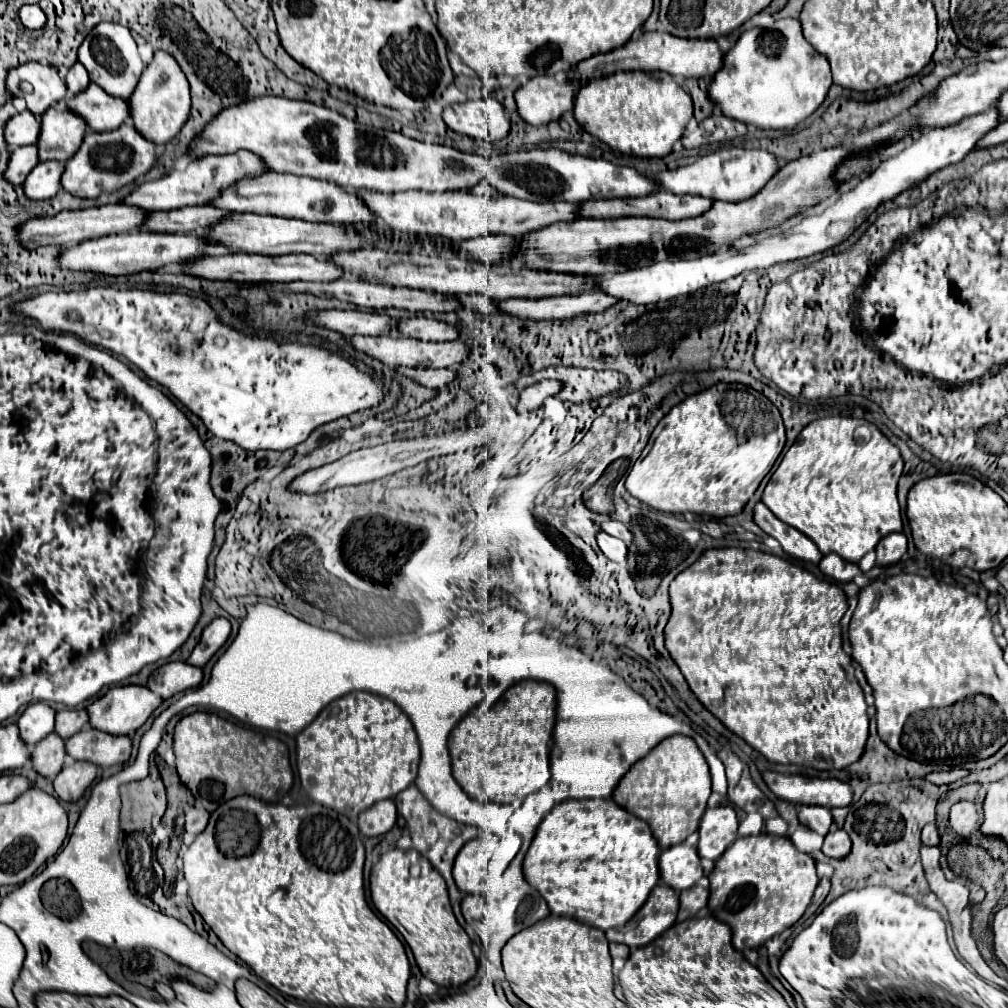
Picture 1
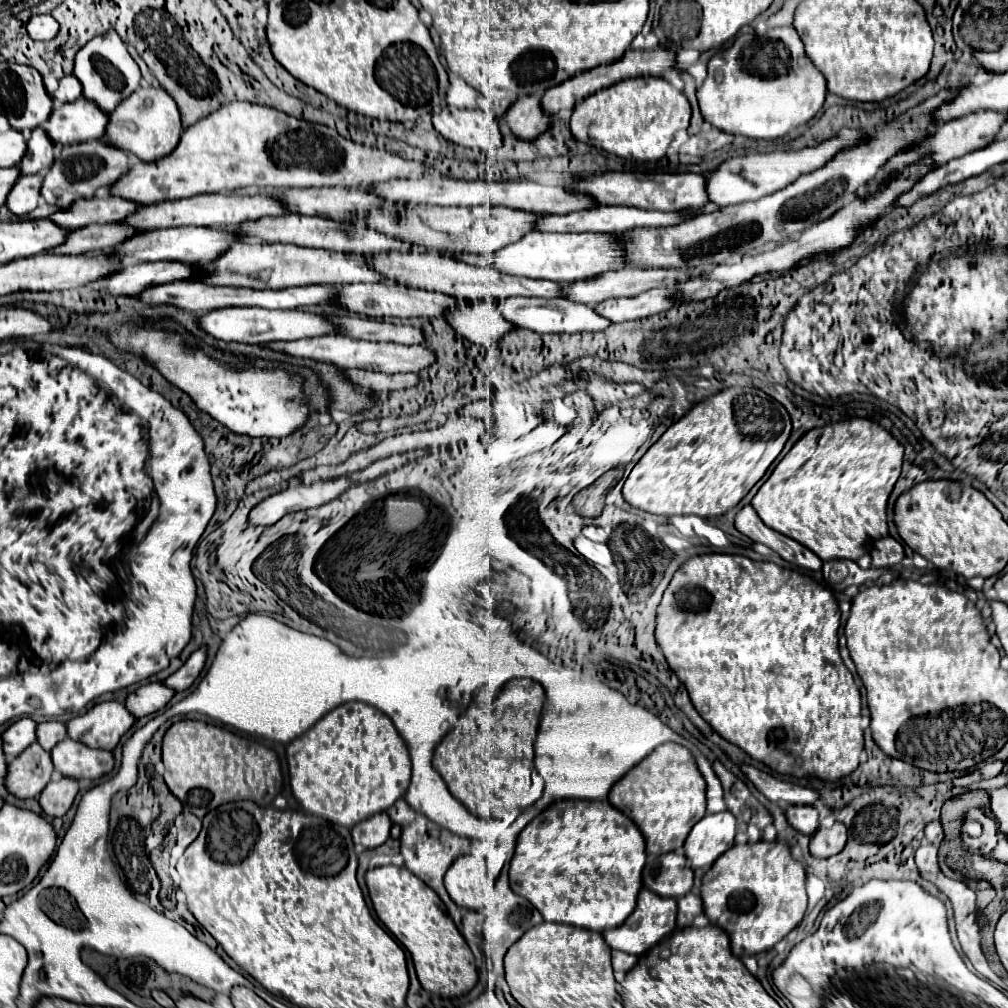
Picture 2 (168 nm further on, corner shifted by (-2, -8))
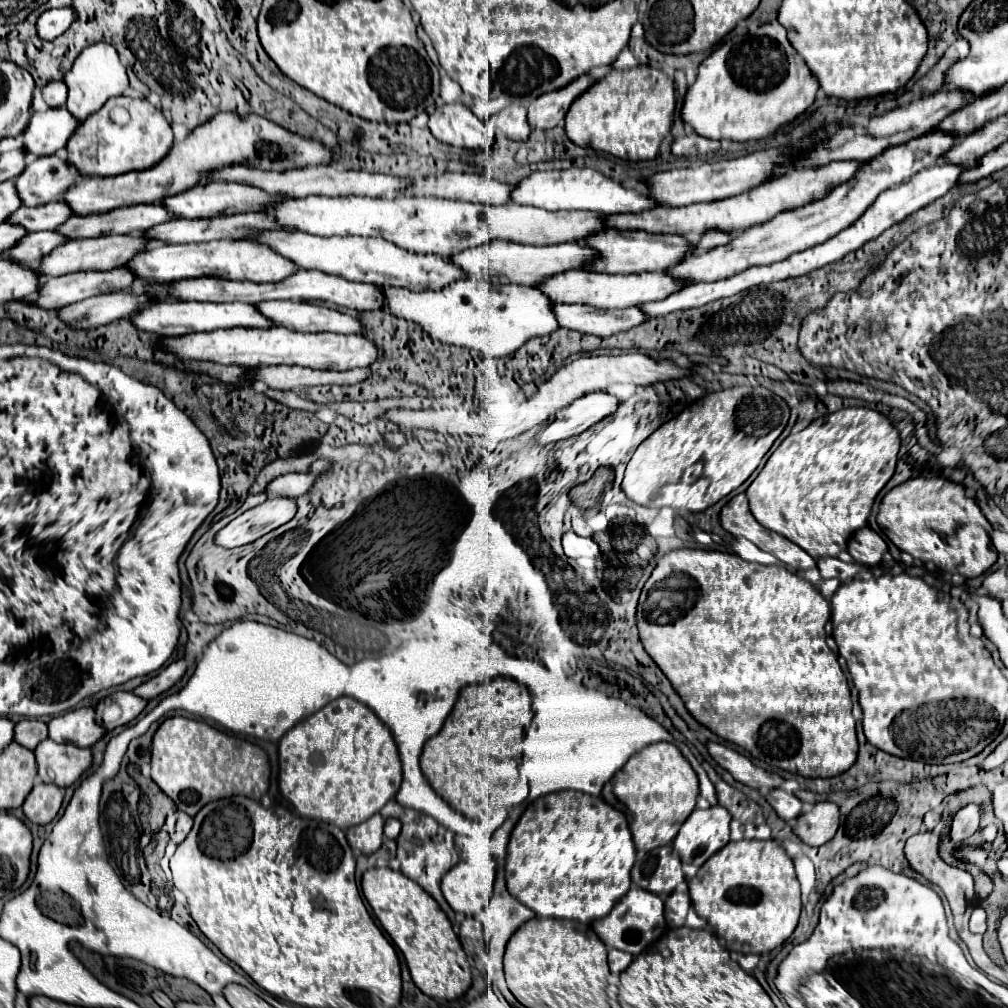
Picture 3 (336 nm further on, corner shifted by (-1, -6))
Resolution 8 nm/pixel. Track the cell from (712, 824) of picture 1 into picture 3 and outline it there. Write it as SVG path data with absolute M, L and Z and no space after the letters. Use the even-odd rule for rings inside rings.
M716 805L710 809L696 809L680 827L674 849L682 863L702 867L716 851L730 841L730 813Z

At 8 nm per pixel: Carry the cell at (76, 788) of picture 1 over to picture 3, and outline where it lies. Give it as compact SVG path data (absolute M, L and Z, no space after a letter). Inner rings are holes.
M36 781L36 785L30 791L30 795L26 797L22 809L24 809L24 815L32 823L46 825L58 815L60 807L62 807L62 799L64 799L64 795L56 785Z

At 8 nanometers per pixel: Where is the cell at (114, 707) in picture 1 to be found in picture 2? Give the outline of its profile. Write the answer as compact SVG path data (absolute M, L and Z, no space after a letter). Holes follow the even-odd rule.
M105 701L91 707L83 715L69 719L65 723L65 729L73 741L83 741L83 745L93 749L111 751L133 723L135 719L123 707L123 703Z

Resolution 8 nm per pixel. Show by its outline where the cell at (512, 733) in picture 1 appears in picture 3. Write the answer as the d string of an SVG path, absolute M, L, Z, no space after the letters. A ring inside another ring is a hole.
M498 677L486 685L468 685L448 715L442 731L426 741L420 765L436 789L456 811L474 821L504 821L512 807L528 797L528 779L516 769L522 739L532 721L532 697L524 685Z

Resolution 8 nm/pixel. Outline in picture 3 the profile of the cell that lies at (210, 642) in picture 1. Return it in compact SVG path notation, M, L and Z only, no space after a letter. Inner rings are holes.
M178 659L178 661L170 663L168 667L164 667L162 671L158 671L156 677L152 677L152 679L148 679L146 683L142 683L140 687L136 687L134 693L140 695L140 697L146 697L146 699L158 697L160 693L164 693L164 691L168 691L170 687L174 687L174 685L184 677L186 669L188 669L186 659Z

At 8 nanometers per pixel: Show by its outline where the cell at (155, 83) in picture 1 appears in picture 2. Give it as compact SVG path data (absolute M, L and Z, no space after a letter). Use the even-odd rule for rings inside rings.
M149 87L149 89L137 89L133 95L129 95L129 99L123 99L113 113L109 113L105 137L109 145L129 155L135 155L141 161L151 163L153 159L161 159L169 155L169 151L177 147L177 139L181 137L181 131L183 127L181 127L179 111L173 99L169 99L163 87L159 89ZM145 101L149 101L147 107L145 107Z

